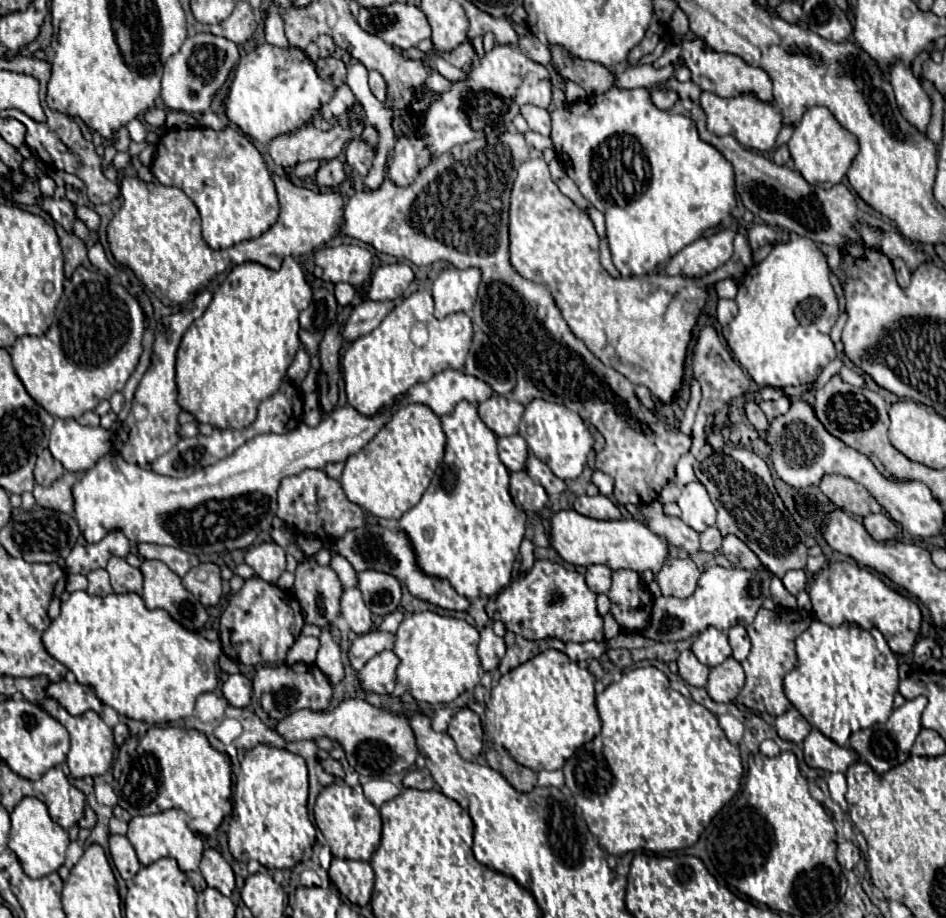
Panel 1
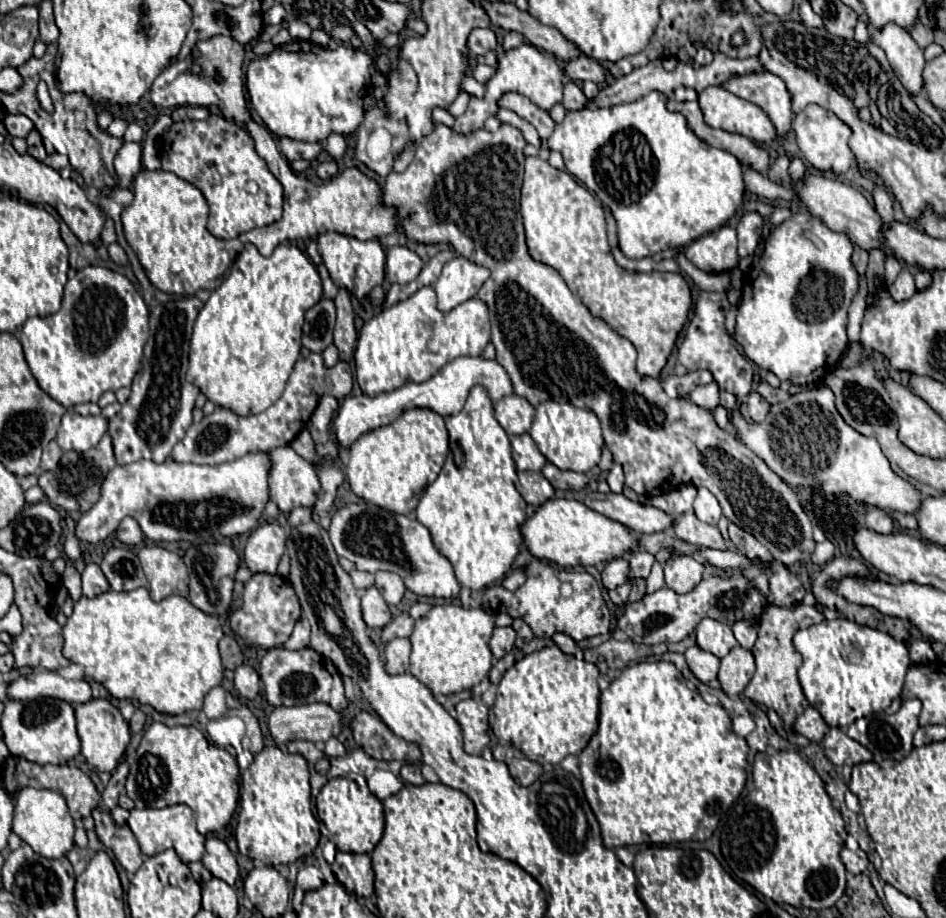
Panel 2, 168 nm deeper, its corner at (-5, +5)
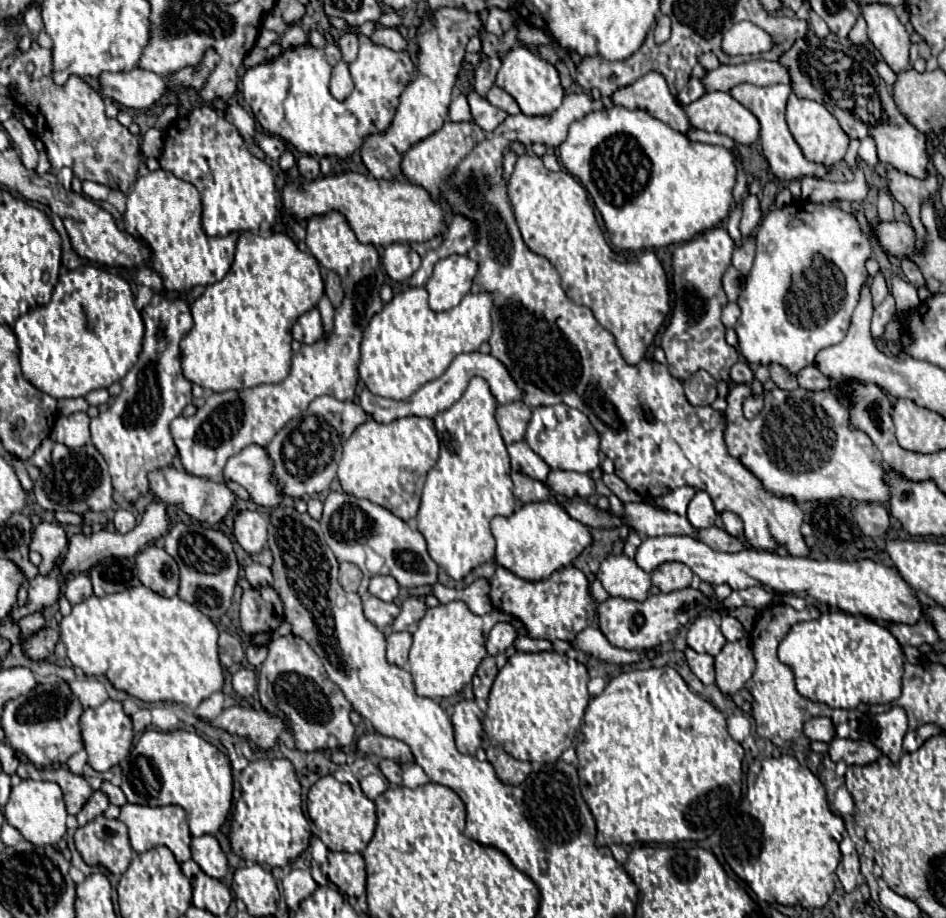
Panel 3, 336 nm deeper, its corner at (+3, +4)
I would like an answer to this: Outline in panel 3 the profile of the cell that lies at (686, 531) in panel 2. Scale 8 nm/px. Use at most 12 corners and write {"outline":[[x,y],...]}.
{"outline":[[716,526],[698,530],[698,540],[718,552],[740,552],[742,538]]}

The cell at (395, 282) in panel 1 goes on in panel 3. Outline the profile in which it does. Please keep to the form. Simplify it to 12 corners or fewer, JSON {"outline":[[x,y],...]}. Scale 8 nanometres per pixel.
{"outline":[[390,244],[382,264],[392,280],[404,282],[420,268],[410,244]]}

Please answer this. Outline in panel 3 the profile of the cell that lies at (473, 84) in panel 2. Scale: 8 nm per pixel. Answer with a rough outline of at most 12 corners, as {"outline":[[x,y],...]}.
{"outline":[[498,86],[490,88],[486,100],[508,112],[520,112],[516,100]]}

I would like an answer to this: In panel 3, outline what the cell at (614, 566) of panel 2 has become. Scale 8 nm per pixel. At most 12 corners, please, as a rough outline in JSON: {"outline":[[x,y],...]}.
{"outline":[[624,554],[596,576],[610,596],[642,602],[650,574]]}

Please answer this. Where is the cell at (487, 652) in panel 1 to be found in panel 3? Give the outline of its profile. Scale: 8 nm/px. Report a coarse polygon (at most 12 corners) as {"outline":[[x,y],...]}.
{"outline":[[498,622],[486,640],[488,654],[504,652],[518,632],[508,622]]}

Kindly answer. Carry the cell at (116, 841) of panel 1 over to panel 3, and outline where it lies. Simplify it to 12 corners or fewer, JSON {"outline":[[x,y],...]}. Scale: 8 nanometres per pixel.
{"outline":[[98,816],[74,834],[90,866],[124,874],[132,860],[128,828]]}

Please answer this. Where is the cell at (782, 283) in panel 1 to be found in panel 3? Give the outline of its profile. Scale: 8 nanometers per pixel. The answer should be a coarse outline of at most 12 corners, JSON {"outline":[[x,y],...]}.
{"outline":[[772,208],[734,330],[798,374],[838,344],[866,284],[860,222]]}

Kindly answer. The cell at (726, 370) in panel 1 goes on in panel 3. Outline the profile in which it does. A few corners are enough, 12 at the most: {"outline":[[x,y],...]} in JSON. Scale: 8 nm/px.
{"outline":[[712,228],[672,254],[670,374],[728,380],[721,321],[734,242]]}

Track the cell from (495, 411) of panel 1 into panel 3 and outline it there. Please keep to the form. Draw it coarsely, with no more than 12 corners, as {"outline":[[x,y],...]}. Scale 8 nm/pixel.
{"outline":[[524,402],[498,406],[506,444],[524,440],[532,410]]}

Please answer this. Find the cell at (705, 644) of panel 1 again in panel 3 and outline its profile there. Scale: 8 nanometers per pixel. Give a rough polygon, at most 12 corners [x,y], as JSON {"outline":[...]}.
{"outline":[[712,616],[692,622],[686,642],[716,656],[726,638]]}

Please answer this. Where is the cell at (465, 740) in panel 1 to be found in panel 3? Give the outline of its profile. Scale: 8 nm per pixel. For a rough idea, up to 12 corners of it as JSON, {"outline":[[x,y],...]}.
{"outline":[[474,700],[454,706],[456,748],[474,756],[482,744],[483,712]]}

